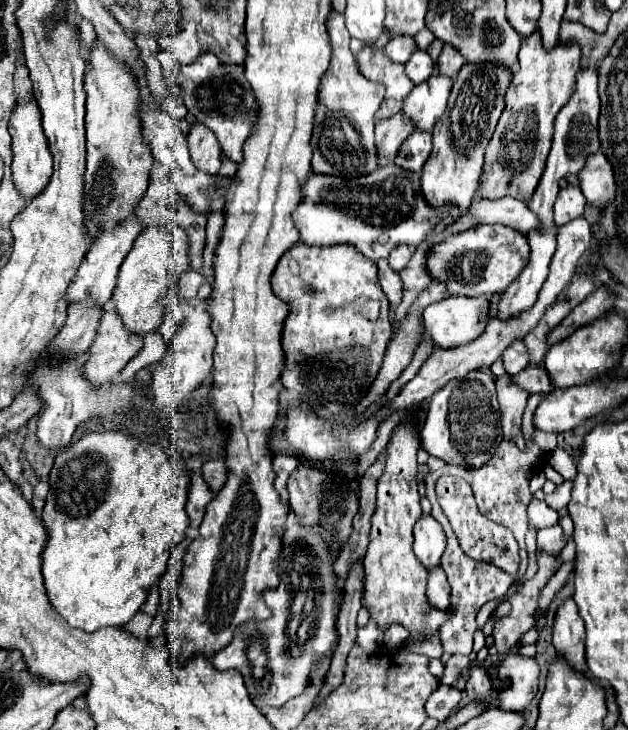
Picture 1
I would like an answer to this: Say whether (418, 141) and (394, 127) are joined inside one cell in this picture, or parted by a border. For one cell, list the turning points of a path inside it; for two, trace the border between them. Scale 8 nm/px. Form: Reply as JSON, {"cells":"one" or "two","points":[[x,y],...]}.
{"cells":"two","points":[[394,162],[395,156],[398,154],[399,148],[402,146],[402,143],[413,133],[413,130]]}

